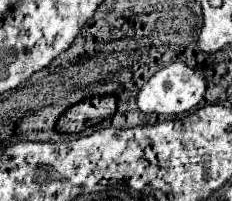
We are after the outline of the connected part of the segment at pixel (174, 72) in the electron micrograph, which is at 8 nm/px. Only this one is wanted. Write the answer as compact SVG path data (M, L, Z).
M174 61L168 67L156 71L148 79L148 83L144 83L144 87L140 89L140 93L136 97L136 105L144 113L178 115L178 113L186 113L186 111L194 109L202 101L204 93L206 93L206 79L202 77L202 73L194 67L188 67L182 61Z

